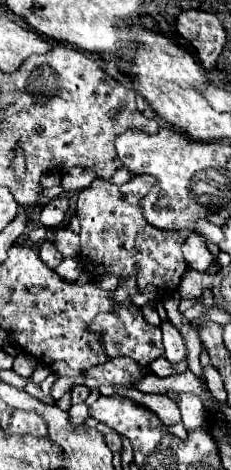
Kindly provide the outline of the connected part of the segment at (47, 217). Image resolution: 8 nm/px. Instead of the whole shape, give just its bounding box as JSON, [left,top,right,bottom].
[39,197,69,227]

